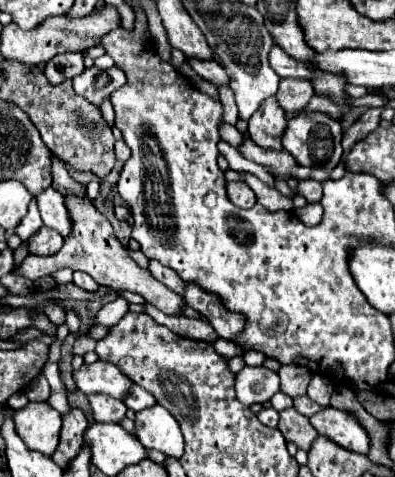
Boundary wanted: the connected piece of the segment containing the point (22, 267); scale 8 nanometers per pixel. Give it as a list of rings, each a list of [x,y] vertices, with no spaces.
[[[63,192],[63,194],[67,196],[67,208],[71,210],[71,220],[73,220],[73,232],[71,232],[71,236],[65,240],[63,248],[57,254],[53,254],[53,256],[35,256],[35,254],[29,254],[19,266],[13,268],[13,274],[25,276],[29,280],[37,280],[41,276],[55,274],[61,268],[83,270],[91,278],[95,278],[97,284],[101,284],[101,286],[109,286],[109,288],[113,288],[117,292],[119,290],[131,290],[135,294],[141,294],[149,304],[157,306],[167,316],[181,316],[183,314],[185,300],[181,296],[175,296],[175,292],[171,292],[171,288],[167,288],[165,284],[159,284],[151,276],[149,270],[139,268],[129,258],[129,254],[123,250],[121,242],[115,238],[109,220],[95,210],[93,202],[87,200],[87,198],[81,200],[81,198],[71,196],[67,192]]]

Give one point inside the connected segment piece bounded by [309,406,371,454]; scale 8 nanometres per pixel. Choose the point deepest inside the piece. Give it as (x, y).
(341, 426)

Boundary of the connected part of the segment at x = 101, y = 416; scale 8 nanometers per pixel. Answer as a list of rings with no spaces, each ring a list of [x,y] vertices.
[[[105,394],[89,396],[89,404],[93,408],[95,422],[121,422],[127,412],[127,406],[121,400],[115,400]]]

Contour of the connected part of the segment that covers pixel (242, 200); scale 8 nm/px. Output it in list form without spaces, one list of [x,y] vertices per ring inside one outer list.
[[[227,182],[227,194],[229,200],[239,208],[251,208],[257,202],[255,192],[245,182]]]

